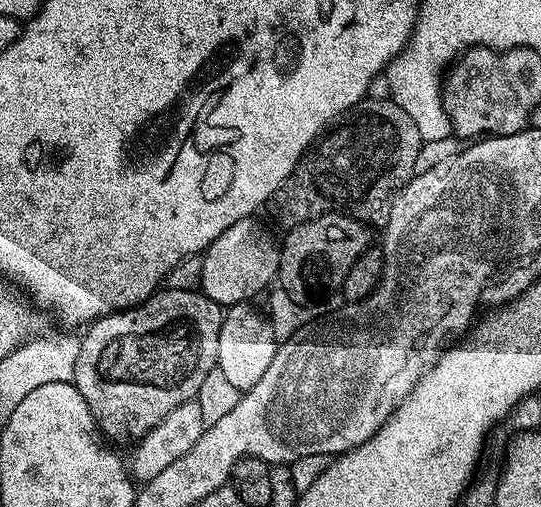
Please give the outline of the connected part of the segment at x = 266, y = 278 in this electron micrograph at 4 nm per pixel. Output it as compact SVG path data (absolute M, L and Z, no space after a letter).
M244 217L239 223L231 223L231 227L227 227L227 231L223 231L223 235L219 235L219 239L215 239L205 250L200 258L201 276L199 278L200 292L206 297L210 297L222 307L231 305L239 305L242 303L252 302L256 293L261 293L269 284L278 280L277 268L281 262L281 250L278 242L273 242L273 237L257 222L253 217Z

